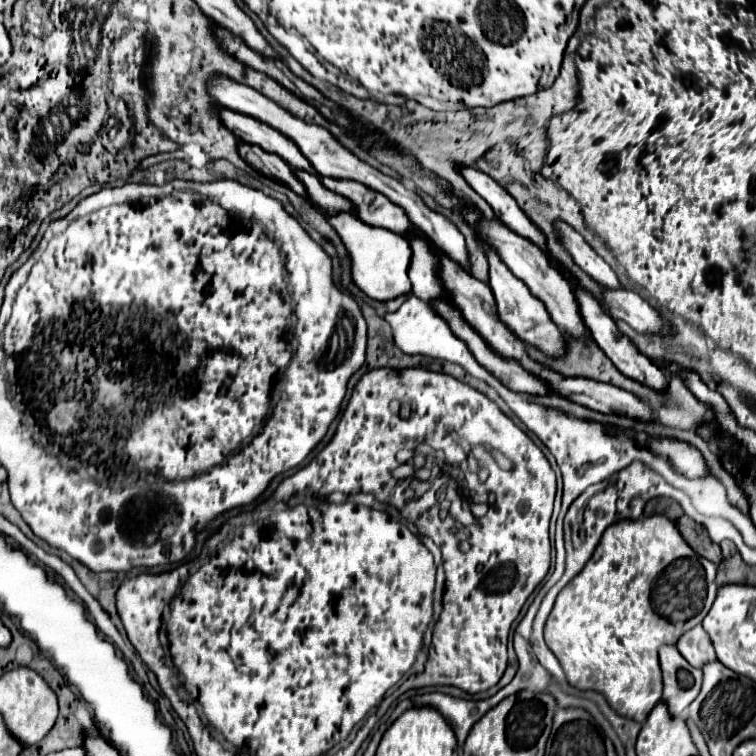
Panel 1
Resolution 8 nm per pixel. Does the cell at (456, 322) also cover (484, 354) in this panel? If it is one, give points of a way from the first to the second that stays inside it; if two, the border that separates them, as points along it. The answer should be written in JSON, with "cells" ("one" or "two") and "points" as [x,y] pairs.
{"cells":"one","points":[[470,335]]}

